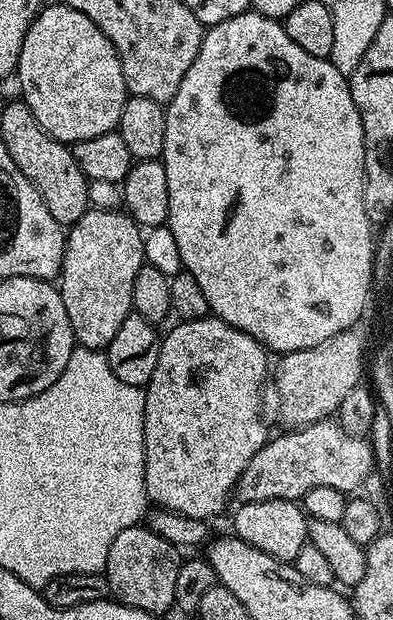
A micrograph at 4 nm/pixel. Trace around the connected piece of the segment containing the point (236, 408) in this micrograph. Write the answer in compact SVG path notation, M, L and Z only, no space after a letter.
M210 314L204 316L202 320L181 320L170 330L161 336L159 346L159 362L155 362L155 374L151 374L149 383L145 385L145 489L150 501L156 507L170 508L173 512L182 512L191 518L209 520L217 516L225 508L229 496L234 495L239 478L243 470L247 470L247 462L259 454L259 450L270 439L271 431L265 425L265 420L261 417L261 391L265 388L265 379L271 376L270 353L265 345L260 344L251 334L231 326L227 322L218 320L216 316Z

